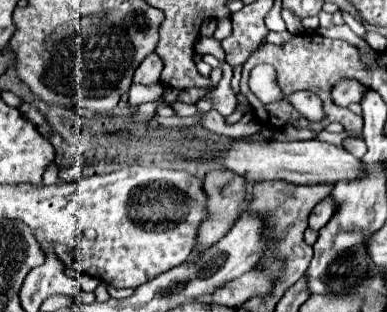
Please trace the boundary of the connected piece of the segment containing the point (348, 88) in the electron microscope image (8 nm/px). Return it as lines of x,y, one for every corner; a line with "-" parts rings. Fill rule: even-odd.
339,79
331,89
331,99
339,107
351,105
351,101
359,101
363,97
363,85
355,79

